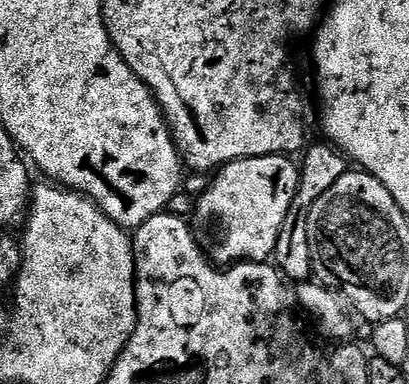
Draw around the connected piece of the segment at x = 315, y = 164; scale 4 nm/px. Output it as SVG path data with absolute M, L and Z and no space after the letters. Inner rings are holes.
M329 144L321 145L307 145L301 155L298 191L288 208L288 216L284 216L284 224L280 228L280 236L272 255L277 269L294 284L307 281L312 274L312 248L308 244L308 216L316 200L320 200L320 196L324 196L324 192L328 192L328 188L332 188L332 184L336 184L336 180L340 180L340 176L348 170L348 159L341 150L336 150Z

